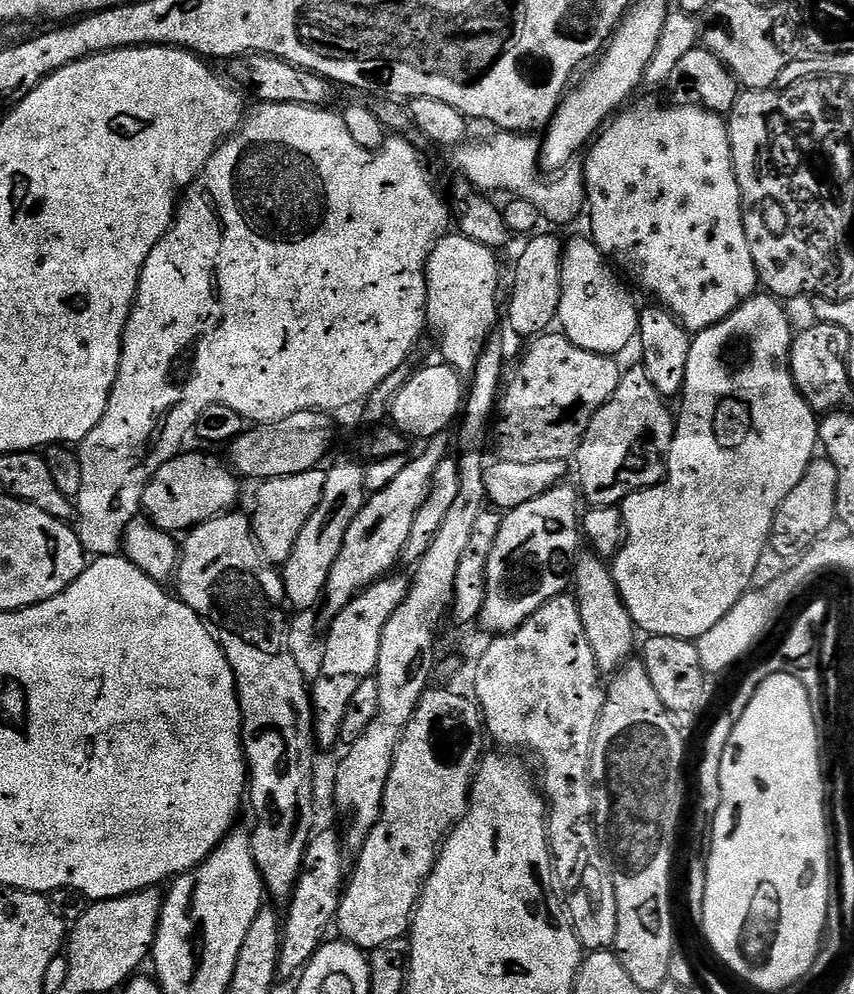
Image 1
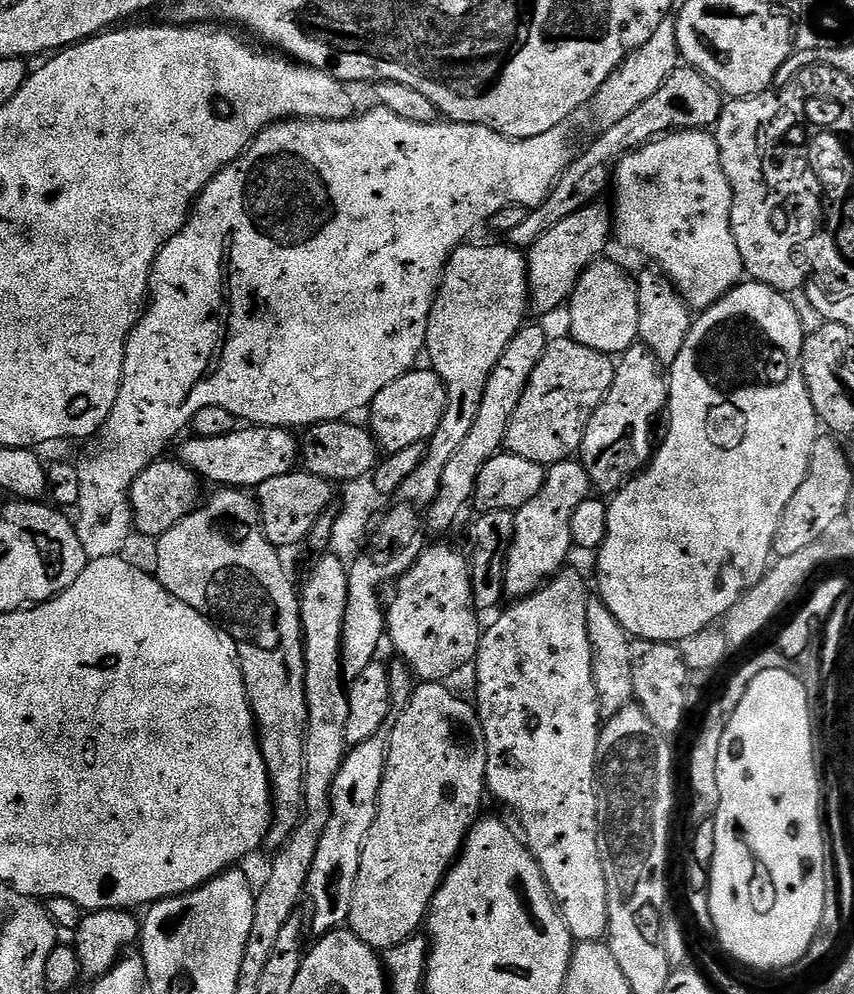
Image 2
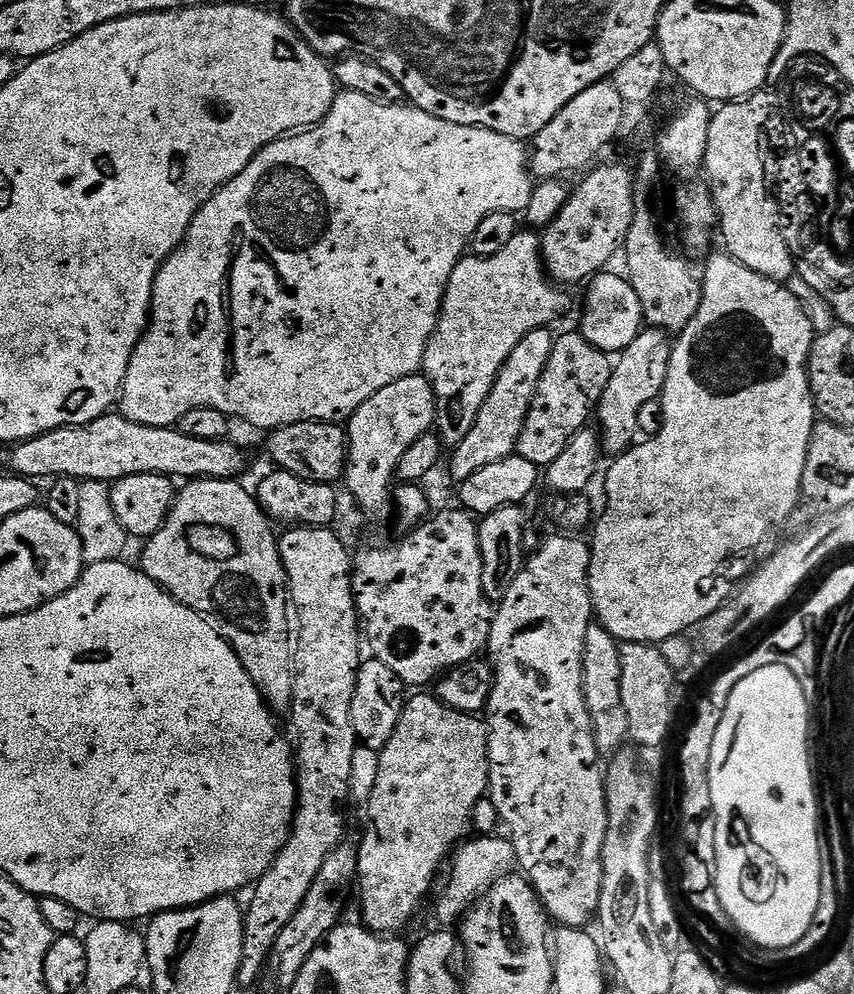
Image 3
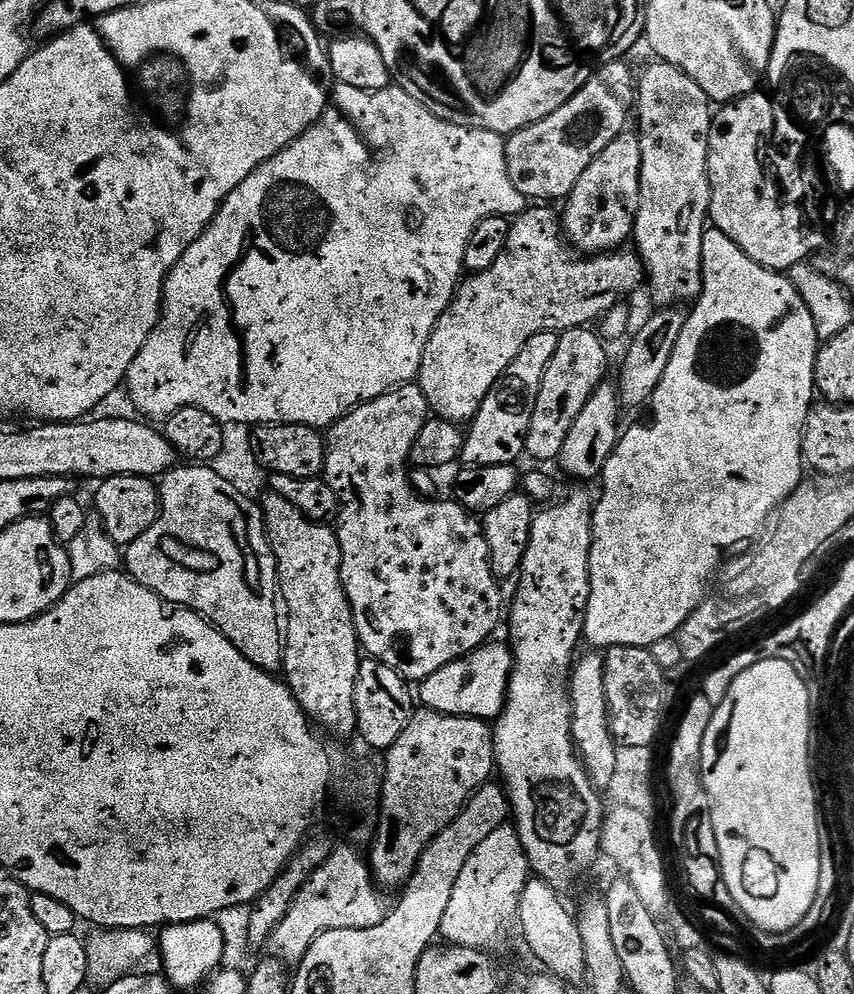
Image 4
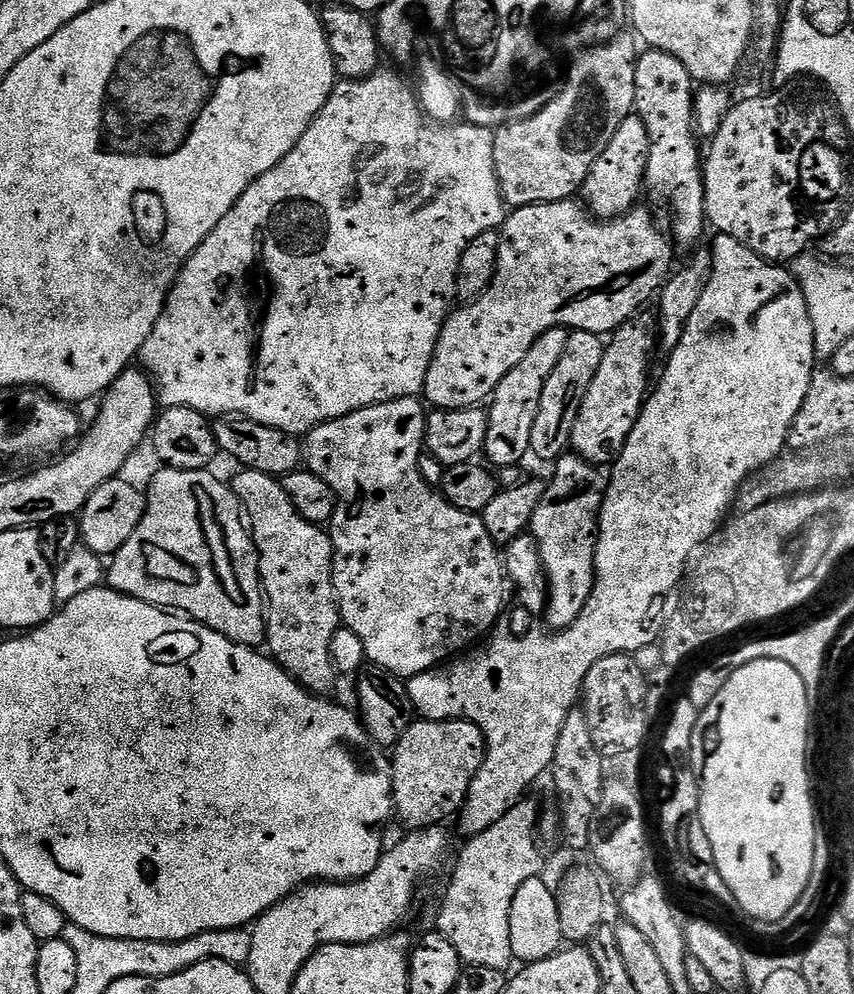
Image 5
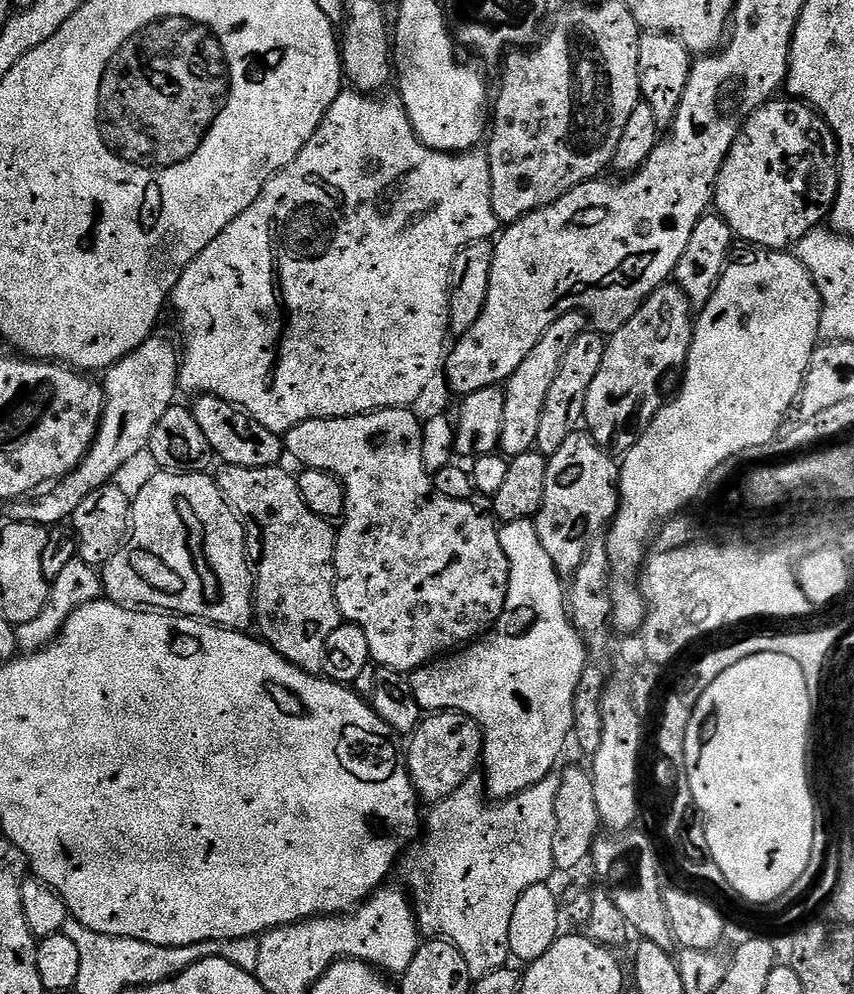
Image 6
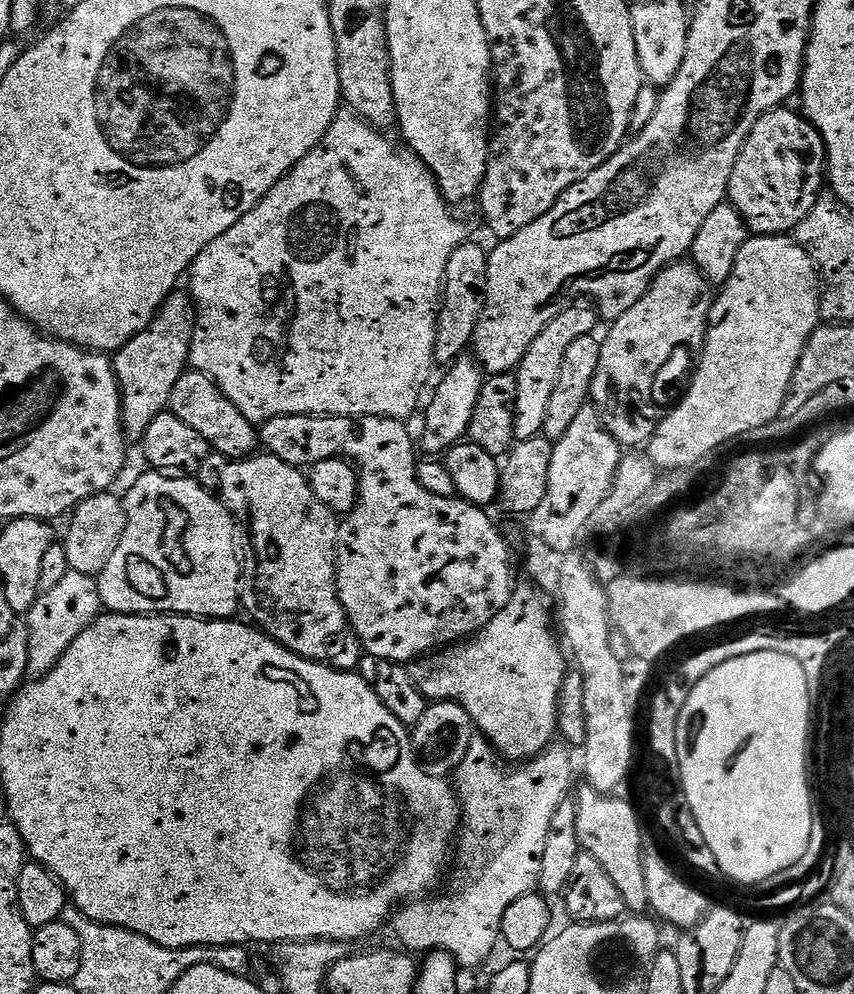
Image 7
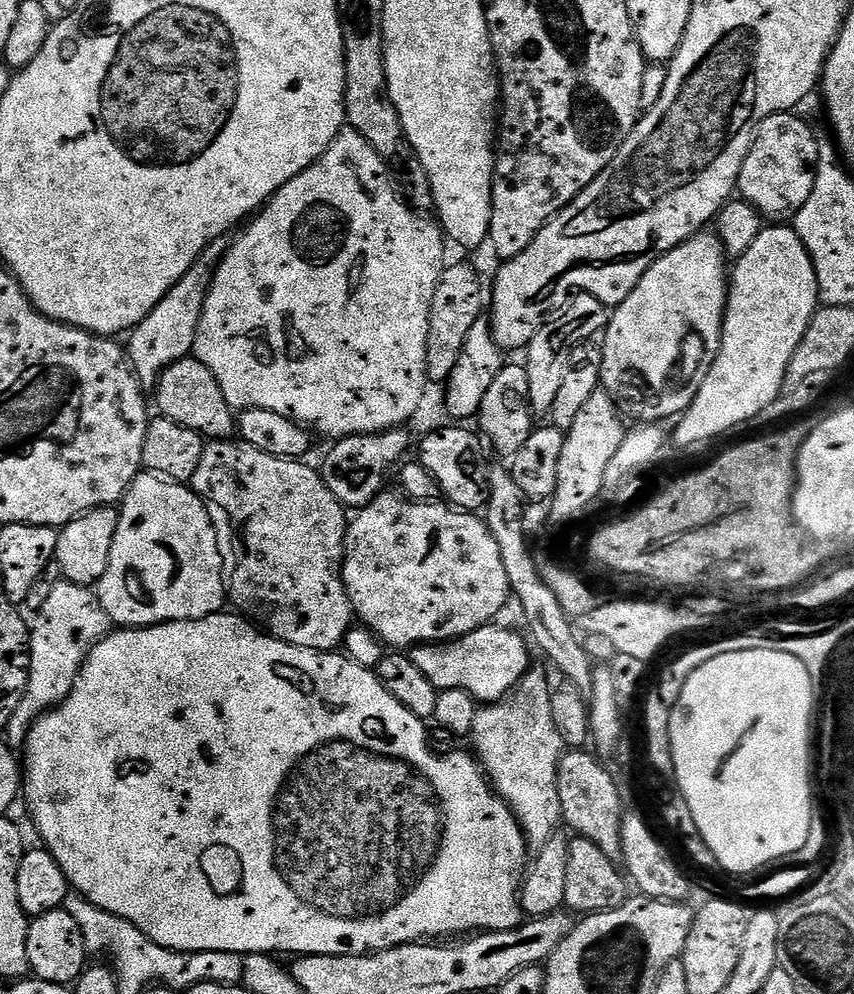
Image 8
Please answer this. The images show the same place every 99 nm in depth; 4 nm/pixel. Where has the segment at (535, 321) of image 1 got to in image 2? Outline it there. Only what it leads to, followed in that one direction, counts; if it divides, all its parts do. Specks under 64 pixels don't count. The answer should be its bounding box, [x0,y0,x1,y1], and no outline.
[526,202,614,316]

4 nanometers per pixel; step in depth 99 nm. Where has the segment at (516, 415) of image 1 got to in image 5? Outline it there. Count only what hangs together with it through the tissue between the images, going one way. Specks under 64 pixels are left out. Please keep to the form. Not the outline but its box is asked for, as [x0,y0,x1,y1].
[530,331,605,462]

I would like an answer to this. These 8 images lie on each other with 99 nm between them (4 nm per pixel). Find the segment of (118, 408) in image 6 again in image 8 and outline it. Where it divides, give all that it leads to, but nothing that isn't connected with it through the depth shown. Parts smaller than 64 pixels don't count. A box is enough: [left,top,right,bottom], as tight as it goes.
[127,236,229,389]

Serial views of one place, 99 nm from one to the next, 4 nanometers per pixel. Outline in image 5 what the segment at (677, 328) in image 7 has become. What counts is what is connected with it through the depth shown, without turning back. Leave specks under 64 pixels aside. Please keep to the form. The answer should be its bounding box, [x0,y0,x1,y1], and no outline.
[570,315,658,464]

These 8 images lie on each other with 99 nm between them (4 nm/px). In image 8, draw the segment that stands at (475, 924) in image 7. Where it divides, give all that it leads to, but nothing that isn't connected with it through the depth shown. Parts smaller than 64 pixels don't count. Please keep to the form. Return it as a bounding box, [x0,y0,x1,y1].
[470,666,566,850]

